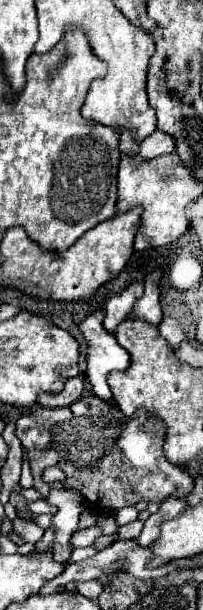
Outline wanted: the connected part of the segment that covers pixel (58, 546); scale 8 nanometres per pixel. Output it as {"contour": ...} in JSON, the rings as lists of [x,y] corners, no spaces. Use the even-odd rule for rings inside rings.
{"contour":[[[55,482],[49,498],[49,504],[57,506],[57,514],[53,516],[53,528],[55,528],[55,544],[53,544],[53,560],[55,562],[69,562],[69,556],[73,552],[71,534],[79,526],[79,516],[85,510],[81,494],[73,490],[61,490],[61,482]]]}

